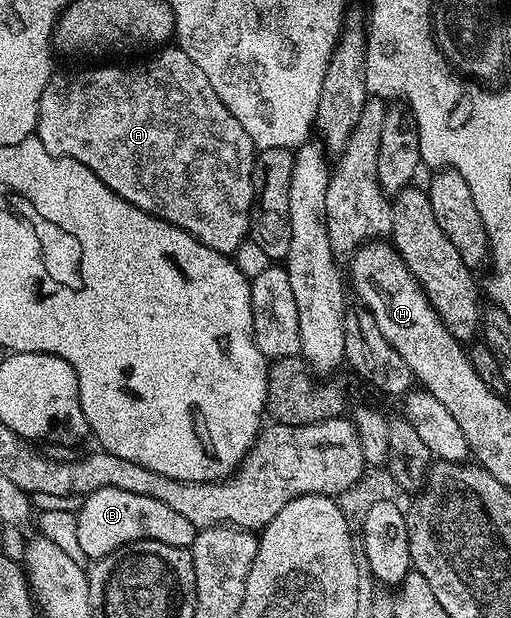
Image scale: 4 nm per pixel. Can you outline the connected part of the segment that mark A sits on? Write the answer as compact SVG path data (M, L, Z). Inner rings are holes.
M163 48L152 53L148 62L121 68L119 64L95 64L92 70L83 70L80 74L52 73L49 84L45 84L45 92L41 92L39 101L39 115L35 125L35 134L45 144L50 154L58 154L60 158L72 158L85 168L94 172L110 190L117 192L119 198L124 198L129 204L141 208L155 218L165 220L185 232L189 232L201 244L213 248L217 252L228 256L234 255L235 249L249 238L251 228L251 201L253 200L253 164L255 163L256 149L253 140L249 140L249 132L241 128L237 116L225 108L225 104L217 96L213 84L209 84L209 76L189 60L189 56L178 48Z

